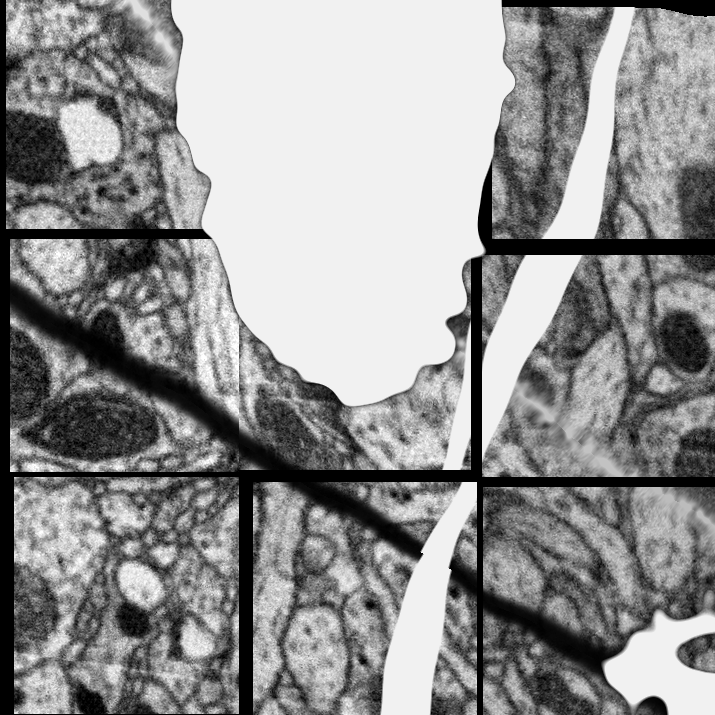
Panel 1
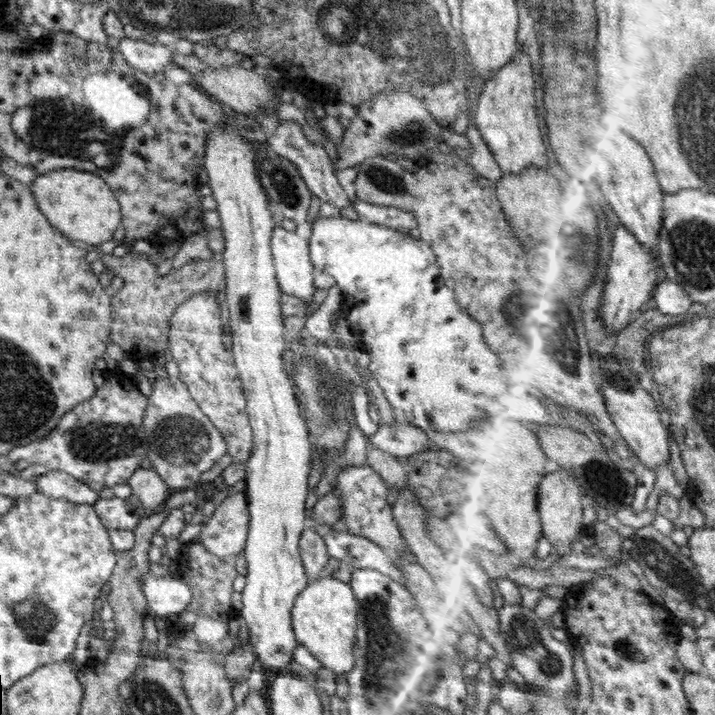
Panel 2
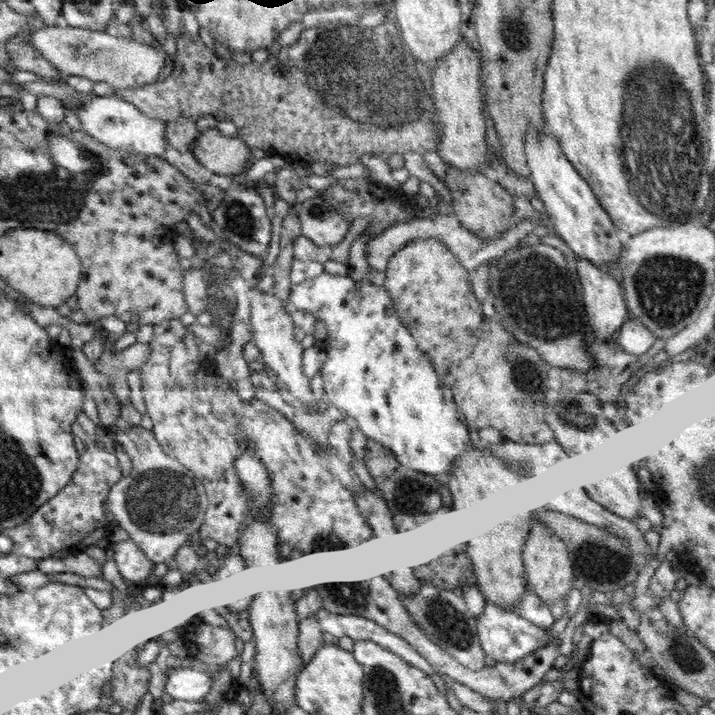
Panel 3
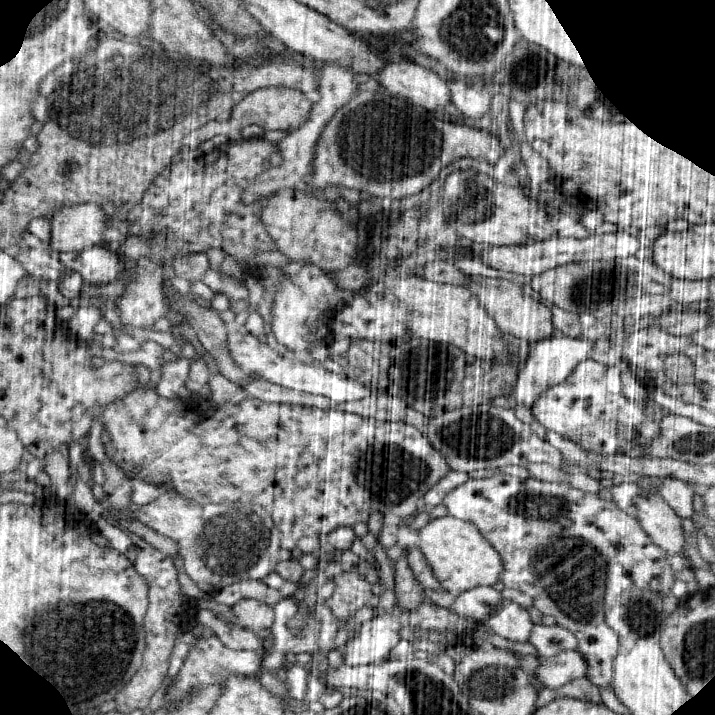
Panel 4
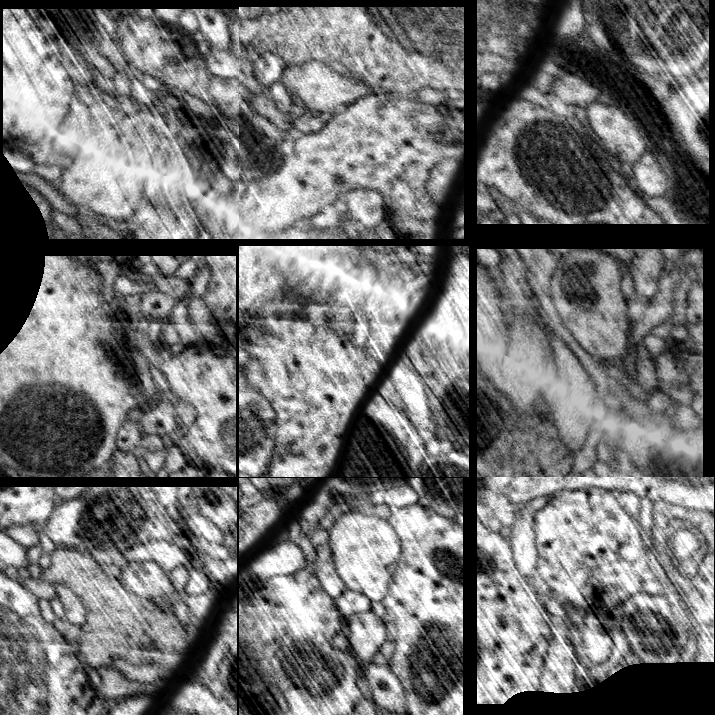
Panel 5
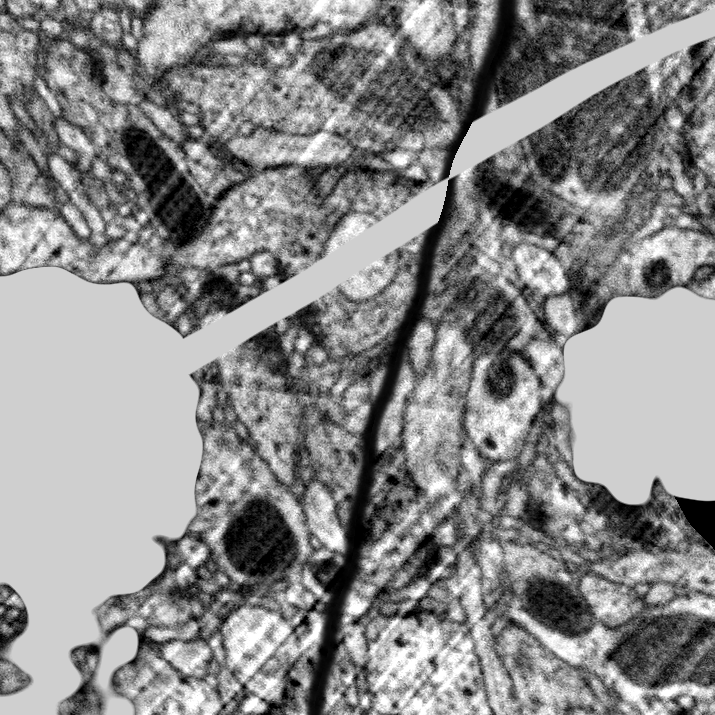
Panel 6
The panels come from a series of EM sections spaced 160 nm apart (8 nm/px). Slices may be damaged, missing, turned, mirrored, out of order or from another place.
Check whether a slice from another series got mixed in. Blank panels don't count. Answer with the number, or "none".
none

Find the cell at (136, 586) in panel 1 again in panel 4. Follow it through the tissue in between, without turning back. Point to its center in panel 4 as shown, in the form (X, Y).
(375, 640)

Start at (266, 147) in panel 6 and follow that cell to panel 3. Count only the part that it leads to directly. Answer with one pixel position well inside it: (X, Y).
(216, 151)

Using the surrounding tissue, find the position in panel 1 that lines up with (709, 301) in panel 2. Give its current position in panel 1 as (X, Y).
(697, 378)

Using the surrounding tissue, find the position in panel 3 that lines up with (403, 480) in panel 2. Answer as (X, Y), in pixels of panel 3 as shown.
(388, 521)

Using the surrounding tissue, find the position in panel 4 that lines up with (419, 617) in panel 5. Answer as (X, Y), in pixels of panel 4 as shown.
(541, 566)

